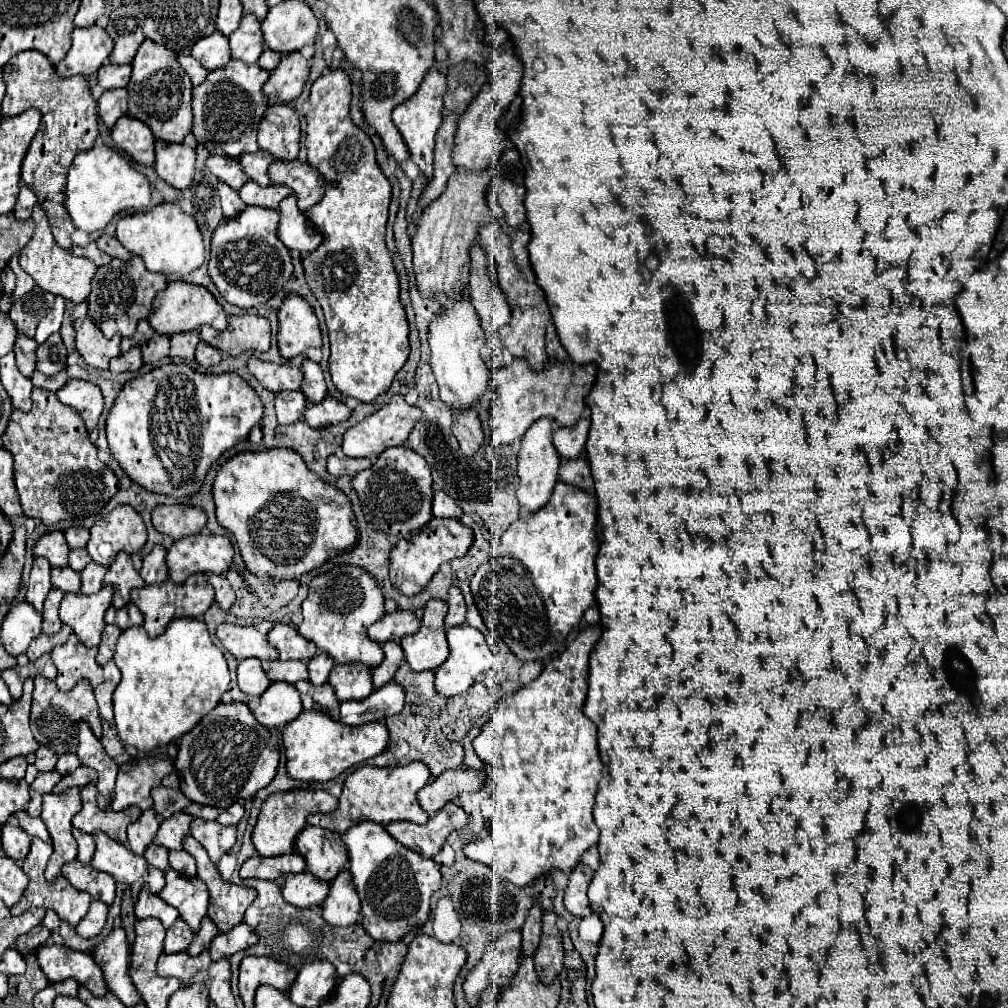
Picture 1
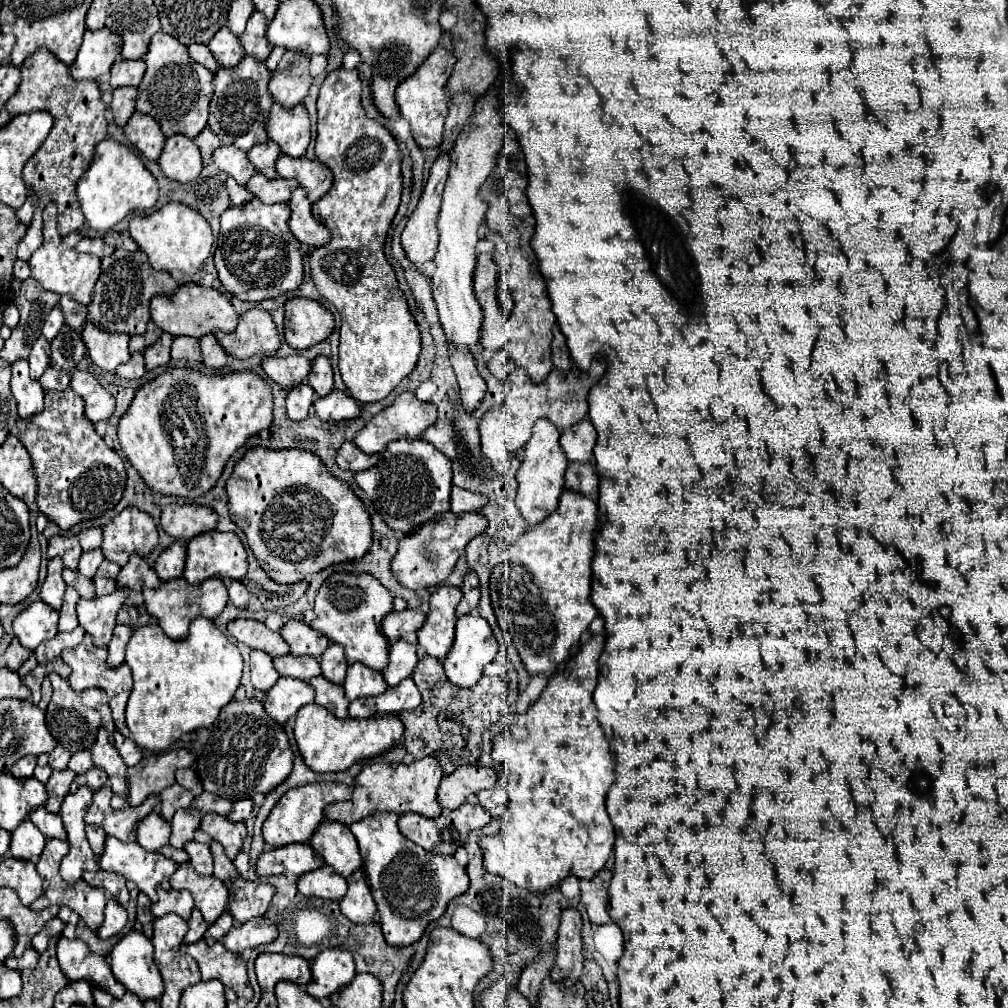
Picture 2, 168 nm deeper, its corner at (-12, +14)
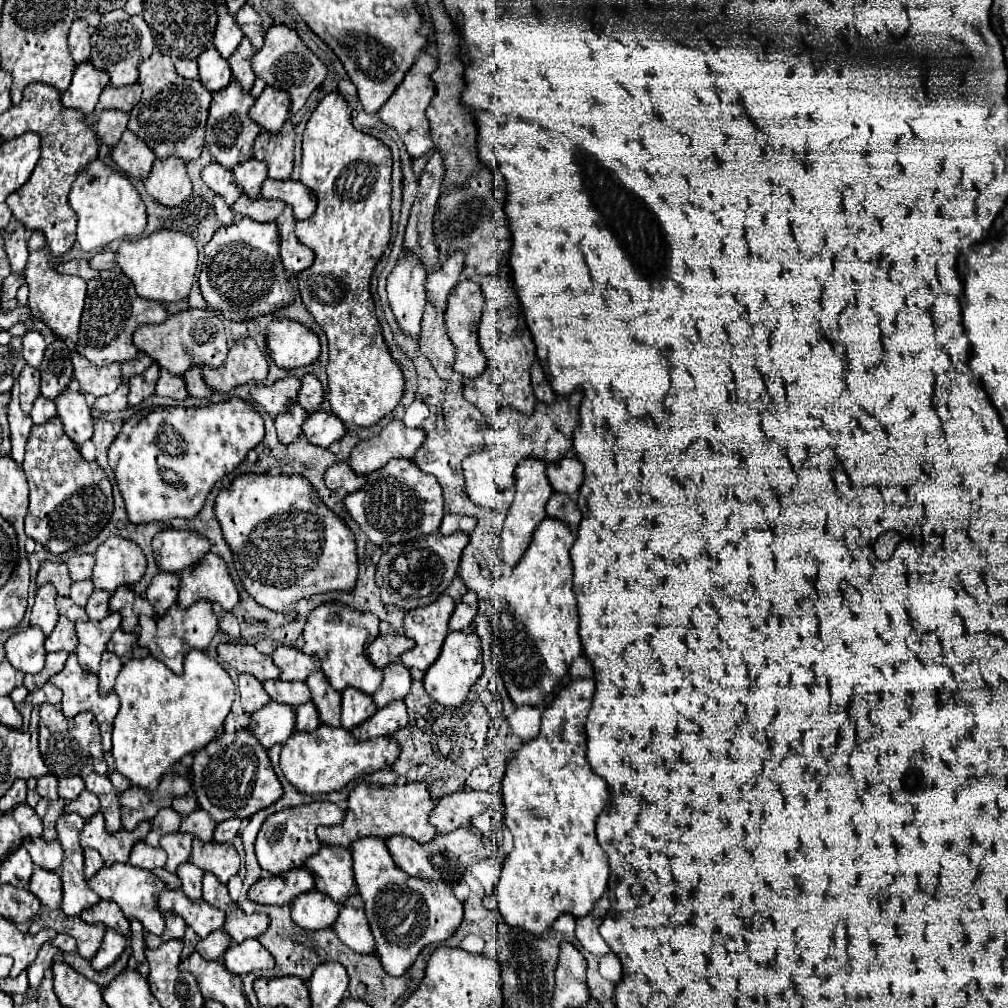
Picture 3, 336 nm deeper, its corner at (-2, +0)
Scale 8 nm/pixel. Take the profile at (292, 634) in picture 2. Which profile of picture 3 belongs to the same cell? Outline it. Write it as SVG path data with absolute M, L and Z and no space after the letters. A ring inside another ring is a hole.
M280 646L274 650L274 664L280 668L280 680L284 682L304 682L308 674L320 670L320 662L314 656L308 656L296 648Z

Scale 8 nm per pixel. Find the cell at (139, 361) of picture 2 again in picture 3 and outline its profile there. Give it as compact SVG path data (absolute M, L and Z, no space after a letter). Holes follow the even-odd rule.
M120 384L114 394L96 398L94 404L92 404L92 408L98 410L98 412L118 412L118 410L124 410L128 406L126 396L128 396L128 386Z

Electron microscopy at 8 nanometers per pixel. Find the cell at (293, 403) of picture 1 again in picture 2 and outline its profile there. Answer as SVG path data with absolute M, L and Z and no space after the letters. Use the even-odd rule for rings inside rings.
M300 384L292 390L288 390L286 398L286 410L292 420L304 420L310 414L310 406L314 402L314 392L308 384Z

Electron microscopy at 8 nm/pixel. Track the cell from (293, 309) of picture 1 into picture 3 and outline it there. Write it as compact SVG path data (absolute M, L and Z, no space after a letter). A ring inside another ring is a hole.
M274 320L266 330L266 346L278 368L294 370L312 364L320 356L320 340L300 322Z

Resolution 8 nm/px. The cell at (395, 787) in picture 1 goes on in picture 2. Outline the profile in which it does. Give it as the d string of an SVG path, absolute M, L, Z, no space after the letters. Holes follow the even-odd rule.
M432 756L418 760L418 762L414 760L410 764L404 764L404 762L398 762L398 764L372 762L372 764L364 766L362 772L356 776L352 800L330 804L324 810L324 816L328 820L342 822L342 824L348 824L348 826L352 822L358 822L358 820L370 816L370 814L376 814L376 812L396 812L396 814L418 812L422 816L436 818L442 812L442 808L436 800L436 790L438 790L442 776L444 776L442 768L440 768L438 760L432 758Z

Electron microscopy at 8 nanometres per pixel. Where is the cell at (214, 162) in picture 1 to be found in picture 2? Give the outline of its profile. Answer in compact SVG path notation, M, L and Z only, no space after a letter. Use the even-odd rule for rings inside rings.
M218 146L214 150L214 164L224 170L226 174L230 174L238 184L246 184L250 180L250 176L256 172L250 164L250 160L246 158L246 152L240 152L238 148L232 146Z

